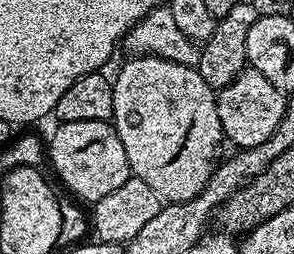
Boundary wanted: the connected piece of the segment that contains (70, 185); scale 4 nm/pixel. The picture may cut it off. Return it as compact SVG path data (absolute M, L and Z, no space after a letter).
M111 120L101 122L62 122L49 140L49 164L55 167L59 180L87 206L94 206L105 194L113 194L131 177L129 159L121 138Z

